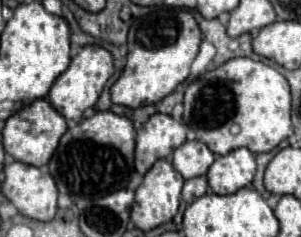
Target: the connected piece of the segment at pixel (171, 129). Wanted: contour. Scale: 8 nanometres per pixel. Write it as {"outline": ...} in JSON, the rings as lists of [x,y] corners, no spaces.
{"outline":[[[152,114],[136,136],[136,170],[140,174],[146,174],[146,170],[150,170],[150,166],[156,160],[168,158],[184,140],[186,140],[186,128],[180,122],[176,122],[170,114]]]}

